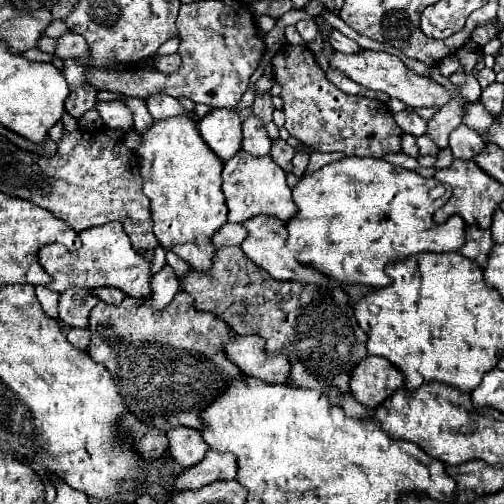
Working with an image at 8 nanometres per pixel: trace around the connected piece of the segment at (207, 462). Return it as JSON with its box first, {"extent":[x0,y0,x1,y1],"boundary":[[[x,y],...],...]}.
{"extent":[174,451,238,491],"boundary":[[[208,451],[206,457],[196,467],[190,467],[182,475],[178,475],[174,491],[200,489],[214,481],[234,479],[236,471],[238,471],[238,465],[236,465],[236,457],[232,453]]]}

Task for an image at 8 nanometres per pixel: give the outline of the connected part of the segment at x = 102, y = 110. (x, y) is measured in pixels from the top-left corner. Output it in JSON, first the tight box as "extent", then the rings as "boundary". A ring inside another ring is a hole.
{"extent":[96,101,132,131],"boundary":[[[102,101],[96,109],[102,115],[106,127],[132,131],[132,111],[128,111],[124,101]]]}

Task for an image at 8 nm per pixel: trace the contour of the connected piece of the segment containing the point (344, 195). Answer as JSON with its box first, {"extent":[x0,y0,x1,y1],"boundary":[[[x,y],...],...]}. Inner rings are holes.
{"extent":[286,157,466,287],"boundary":[[[344,157],[336,163],[324,165],[312,175],[304,175],[300,183],[292,189],[292,195],[300,211],[296,213],[296,219],[286,225],[288,247],[298,253],[300,263],[310,265],[324,275],[340,279],[344,283],[386,287],[390,285],[390,277],[384,273],[386,265],[394,261],[404,261],[410,255],[424,251],[458,251],[466,239],[464,219],[450,217],[440,225],[436,225],[432,219],[432,215],[452,197],[452,187],[440,183],[438,179],[426,179],[416,171],[394,167],[384,159]]]}

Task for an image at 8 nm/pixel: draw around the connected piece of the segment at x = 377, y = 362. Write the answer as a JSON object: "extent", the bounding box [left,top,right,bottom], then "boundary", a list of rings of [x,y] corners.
{"extent":[352,357,404,409],"boundary":[[[366,357],[352,373],[352,397],[366,409],[376,409],[396,389],[404,387],[404,373],[384,357]]]}

